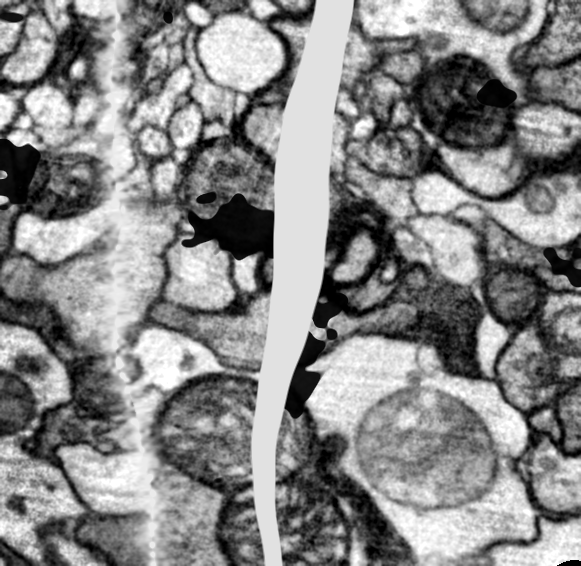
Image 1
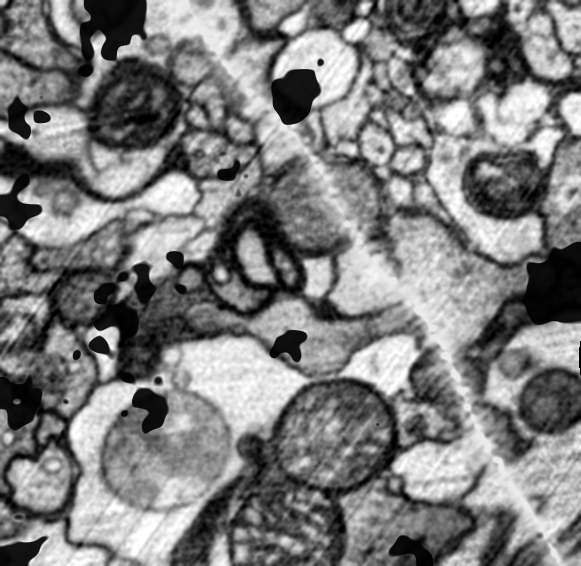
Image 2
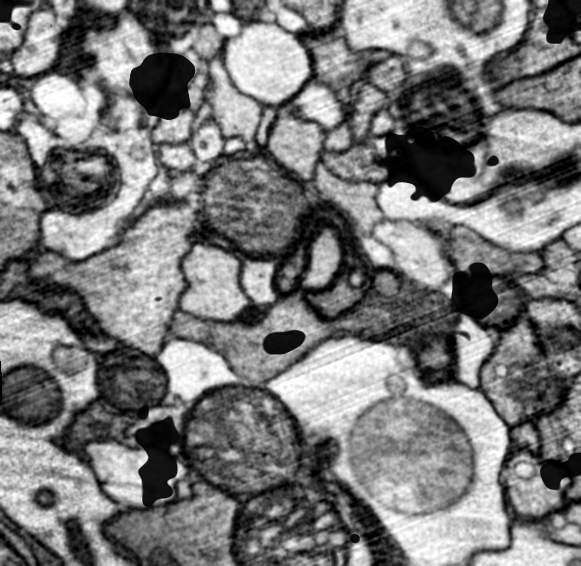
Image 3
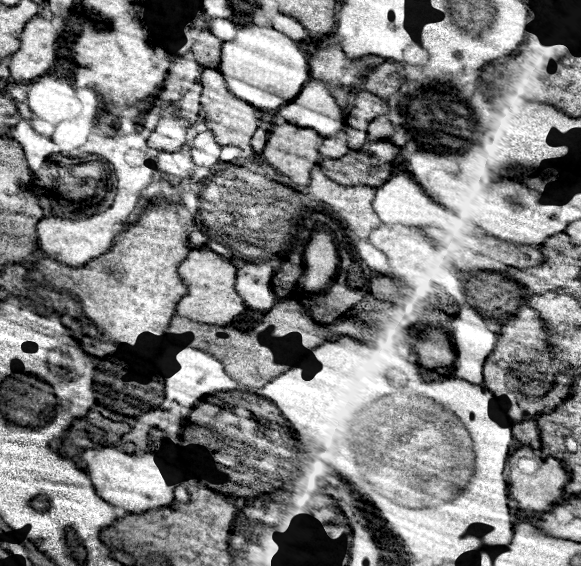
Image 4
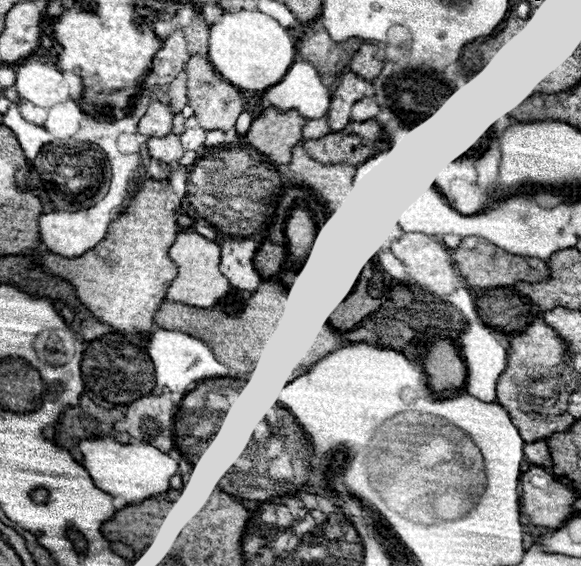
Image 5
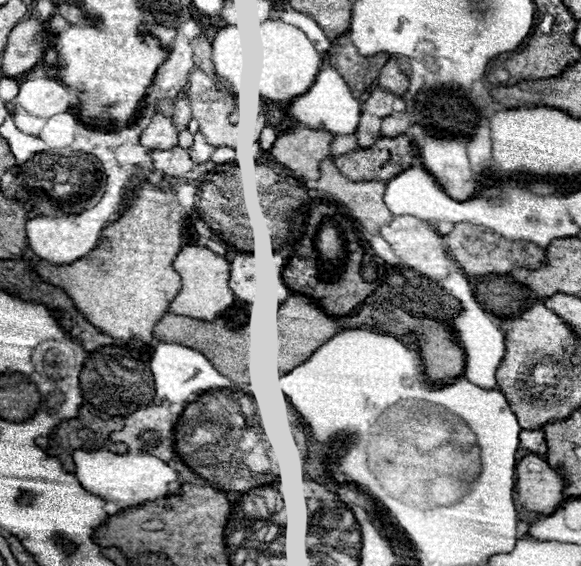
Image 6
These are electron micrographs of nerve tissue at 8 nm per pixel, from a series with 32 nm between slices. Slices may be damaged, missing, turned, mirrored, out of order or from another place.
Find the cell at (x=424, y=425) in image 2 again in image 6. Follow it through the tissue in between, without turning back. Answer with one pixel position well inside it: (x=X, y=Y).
(x=148, y=431)

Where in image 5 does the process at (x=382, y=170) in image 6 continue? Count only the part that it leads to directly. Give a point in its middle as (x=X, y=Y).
(x=358, y=142)

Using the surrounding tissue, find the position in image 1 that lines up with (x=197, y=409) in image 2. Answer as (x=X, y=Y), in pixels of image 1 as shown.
(x=394, y=407)

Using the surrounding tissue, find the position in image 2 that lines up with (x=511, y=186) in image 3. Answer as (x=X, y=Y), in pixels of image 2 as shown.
(x=66, y=181)

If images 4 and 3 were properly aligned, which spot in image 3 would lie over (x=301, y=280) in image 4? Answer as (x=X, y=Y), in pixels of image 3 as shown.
(x=304, y=275)

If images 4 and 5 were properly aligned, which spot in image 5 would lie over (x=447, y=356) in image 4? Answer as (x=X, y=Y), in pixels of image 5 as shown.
(x=459, y=373)

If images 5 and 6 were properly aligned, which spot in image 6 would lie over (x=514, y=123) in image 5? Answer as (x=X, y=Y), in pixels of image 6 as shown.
(x=504, y=109)

